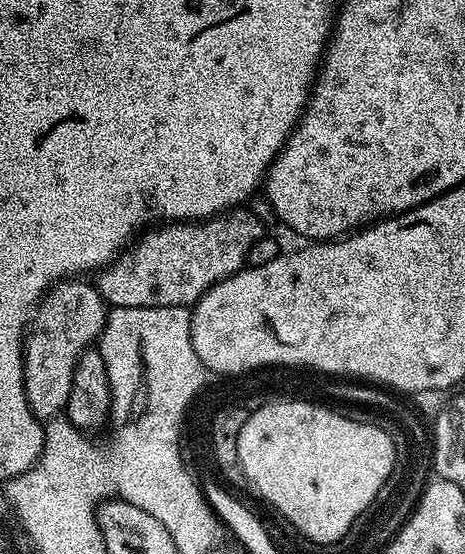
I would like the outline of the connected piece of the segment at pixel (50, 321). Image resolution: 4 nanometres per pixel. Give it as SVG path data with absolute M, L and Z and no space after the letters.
M64 279L52 285L35 309L35 315L31 319L31 324L25 333L23 342L23 386L27 402L34 417L38 417L40 422L46 423L58 418L67 408L69 391L73 387L73 371L77 359L86 349L92 348L99 340L102 333L109 306L103 300L98 288L94 284L86 285L83 279Z

